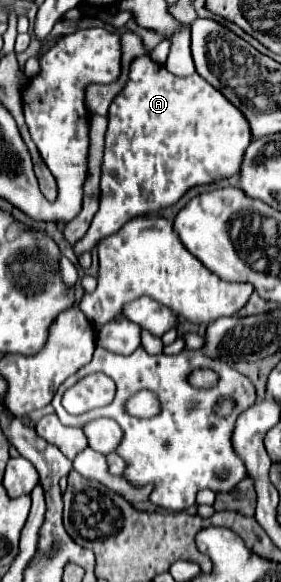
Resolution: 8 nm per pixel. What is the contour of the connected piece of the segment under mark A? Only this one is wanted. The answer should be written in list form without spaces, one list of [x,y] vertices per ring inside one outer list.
[[[149,56],[131,62],[129,80],[111,102],[111,116],[105,132],[105,152],[101,164],[101,204],[87,234],[73,244],[75,258],[89,252],[101,238],[115,234],[125,222],[137,216],[155,214],[173,206],[193,186],[205,186],[239,172],[243,150],[251,144],[251,130],[239,110],[219,94],[197,72],[191,76],[175,76]]]

